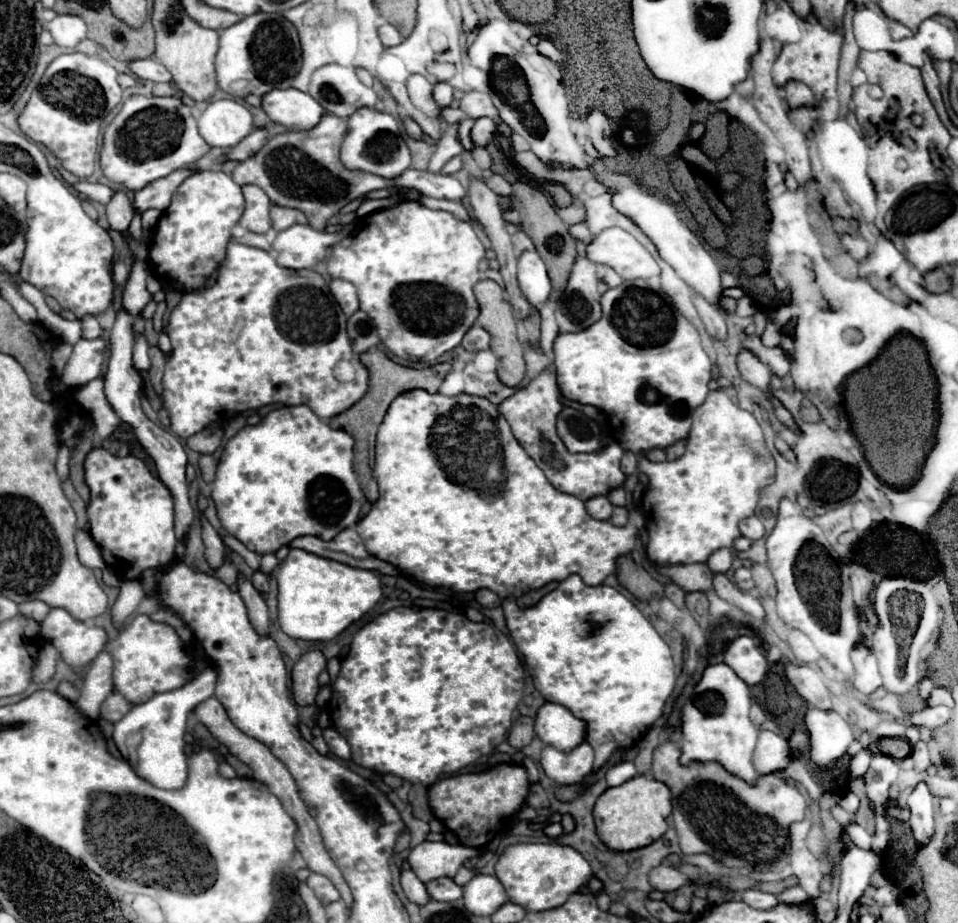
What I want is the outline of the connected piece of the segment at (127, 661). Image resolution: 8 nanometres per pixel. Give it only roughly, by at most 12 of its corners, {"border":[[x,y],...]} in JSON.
{"border":[[135,619],[105,645],[139,705],[195,675],[175,629]]}

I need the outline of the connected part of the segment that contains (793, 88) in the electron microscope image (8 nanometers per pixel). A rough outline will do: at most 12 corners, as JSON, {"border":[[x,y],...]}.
{"border":[[789,81],[785,101],[791,109],[815,107],[815,95],[799,81]]}

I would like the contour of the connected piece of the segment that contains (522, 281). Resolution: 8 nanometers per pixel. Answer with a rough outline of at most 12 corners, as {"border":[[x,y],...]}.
{"border":[[537,251],[519,257],[519,287],[537,307],[551,279]]}

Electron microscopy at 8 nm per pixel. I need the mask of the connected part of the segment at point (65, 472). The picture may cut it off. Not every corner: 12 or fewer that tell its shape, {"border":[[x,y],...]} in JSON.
{"border":[[63,445],[57,457],[57,475],[69,477],[69,449]]}

